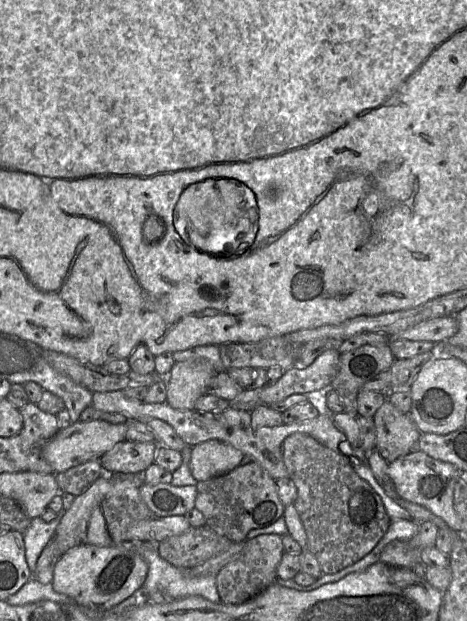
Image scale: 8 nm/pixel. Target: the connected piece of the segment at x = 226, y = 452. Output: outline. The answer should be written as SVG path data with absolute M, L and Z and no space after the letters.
M219 440L199 443L192 446L191 452L190 470L198 482L232 471L245 456L237 448Z

